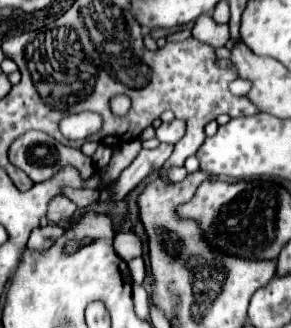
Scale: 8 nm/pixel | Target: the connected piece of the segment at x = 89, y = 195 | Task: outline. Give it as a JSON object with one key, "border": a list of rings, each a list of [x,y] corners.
{"border":[[[70,186],[62,187],[62,195],[70,198],[78,208],[85,208],[88,205],[98,202],[100,192],[90,189],[74,189]]]}

